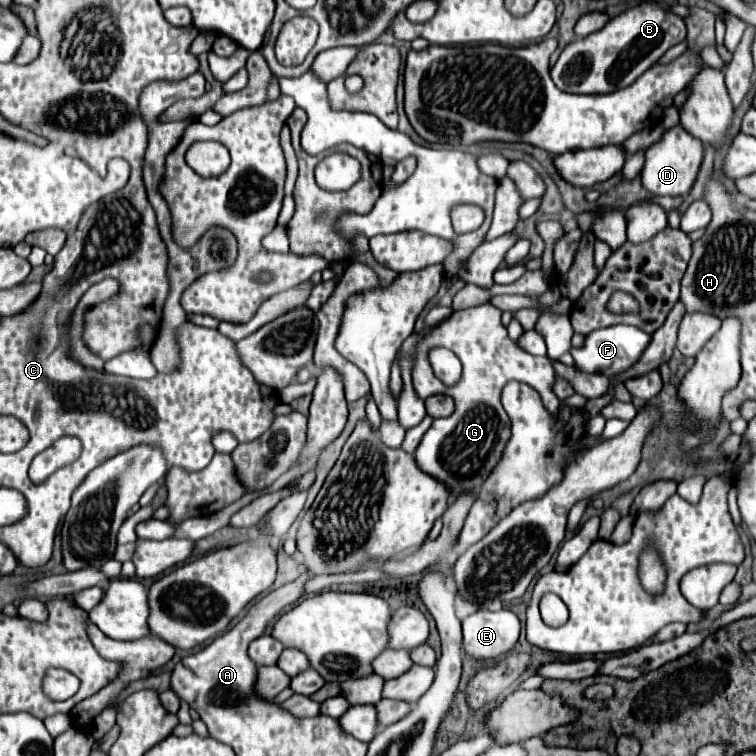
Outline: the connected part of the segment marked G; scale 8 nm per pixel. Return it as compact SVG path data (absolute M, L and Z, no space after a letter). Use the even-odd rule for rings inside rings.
M491 302L453 312L419 344L412 372L415 392L423 400L428 398L428 394L449 394L455 400L455 412L449 418L433 420L415 452L415 460L425 474L445 484L451 496L479 492L481 484L485 484L493 468L501 462L505 444L511 436L511 420L501 406L501 390L509 380L519 380L533 386L555 420L553 430L559 432L563 428L563 420L559 418L561 400L553 392L555 370L551 360L531 356L511 342L507 328L501 324L501 310ZM431 348L449 348L457 354L463 364L463 376L457 384L445 386L435 378L435 372L427 360Z

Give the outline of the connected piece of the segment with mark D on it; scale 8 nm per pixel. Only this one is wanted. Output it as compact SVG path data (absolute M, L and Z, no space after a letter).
M673 126L661 142L645 150L645 166L641 170L641 184L653 196L687 196L693 188L703 160L703 144L687 134L681 126Z

